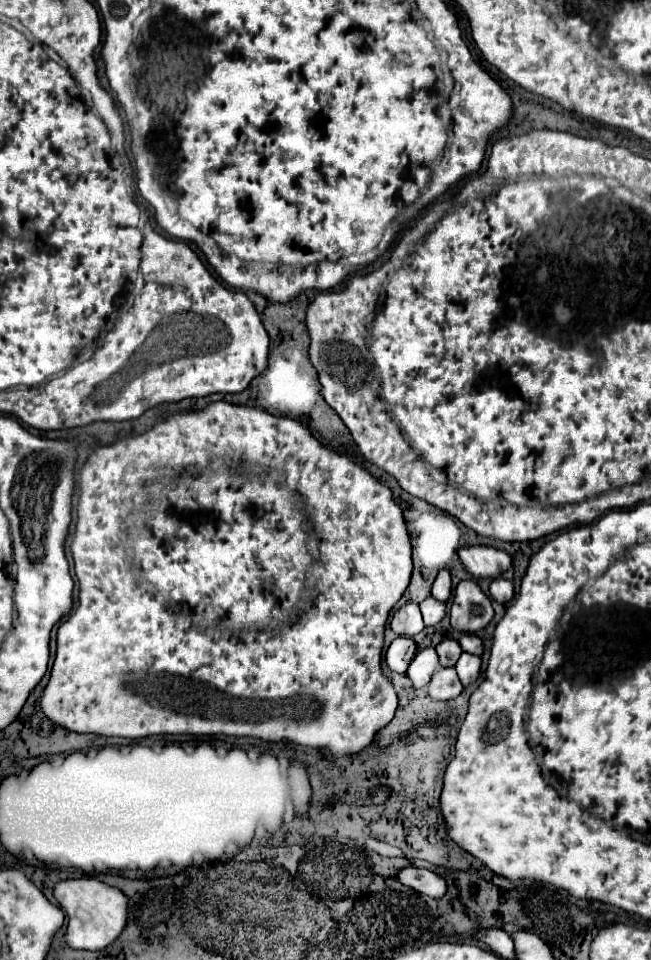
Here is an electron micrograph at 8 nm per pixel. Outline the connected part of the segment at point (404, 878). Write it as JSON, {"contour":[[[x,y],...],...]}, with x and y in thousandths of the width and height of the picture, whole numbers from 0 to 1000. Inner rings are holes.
{"contour":[[[625,902],[616,904],[610,908],[610,917],[628,925],[634,925],[637,929],[647,929],[653,933],[662,935],[677,935],[687,929],[687,921],[677,913],[671,913],[662,906],[653,904],[637,904],[637,902]]]}

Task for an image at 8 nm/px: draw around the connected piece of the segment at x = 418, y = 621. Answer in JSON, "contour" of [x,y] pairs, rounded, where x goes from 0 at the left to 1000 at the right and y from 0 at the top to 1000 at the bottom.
{"contour":[[[625,627],[613,635],[607,635],[607,640],[601,644],[601,654],[613,663],[637,663],[641,658],[647,658],[653,654],[653,650],[650,650],[644,631]]]}

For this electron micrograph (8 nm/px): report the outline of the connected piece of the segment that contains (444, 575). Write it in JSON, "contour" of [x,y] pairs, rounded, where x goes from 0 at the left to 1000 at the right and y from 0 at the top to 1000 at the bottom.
{"contour":[[[674,594],[668,606],[665,606],[665,613],[662,613],[662,621],[677,625],[677,627],[687,627],[687,623],[693,621],[693,598],[690,594]]]}

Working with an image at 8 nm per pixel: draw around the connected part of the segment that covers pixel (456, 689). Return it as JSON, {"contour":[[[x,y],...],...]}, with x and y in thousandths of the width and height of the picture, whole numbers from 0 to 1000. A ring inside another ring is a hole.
{"contour":[[[671,696],[659,710],[659,725],[665,729],[693,729],[702,727],[711,719],[696,696]]]}

